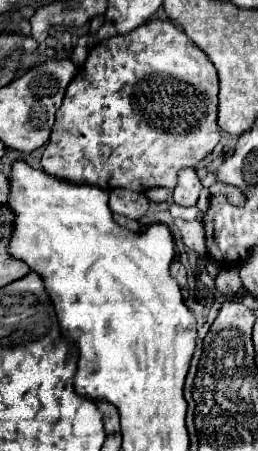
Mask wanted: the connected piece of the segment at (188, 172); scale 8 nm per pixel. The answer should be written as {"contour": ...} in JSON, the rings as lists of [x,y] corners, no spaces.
{"contour":[[[184,167],[178,173],[178,183],[172,191],[174,203],[178,203],[178,205],[196,205],[200,189],[202,189],[202,183],[196,175],[196,169],[194,167]]]}

